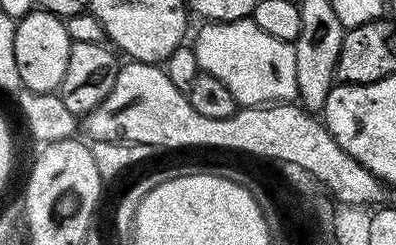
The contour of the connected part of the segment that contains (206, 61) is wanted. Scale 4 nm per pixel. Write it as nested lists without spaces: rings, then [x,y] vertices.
[[[223,20],[202,24],[192,47],[198,59],[199,69],[224,82],[232,90],[235,101],[242,106],[265,106],[290,102],[298,95],[298,87],[292,78],[289,63],[278,64],[278,41],[268,38],[252,22]]]

